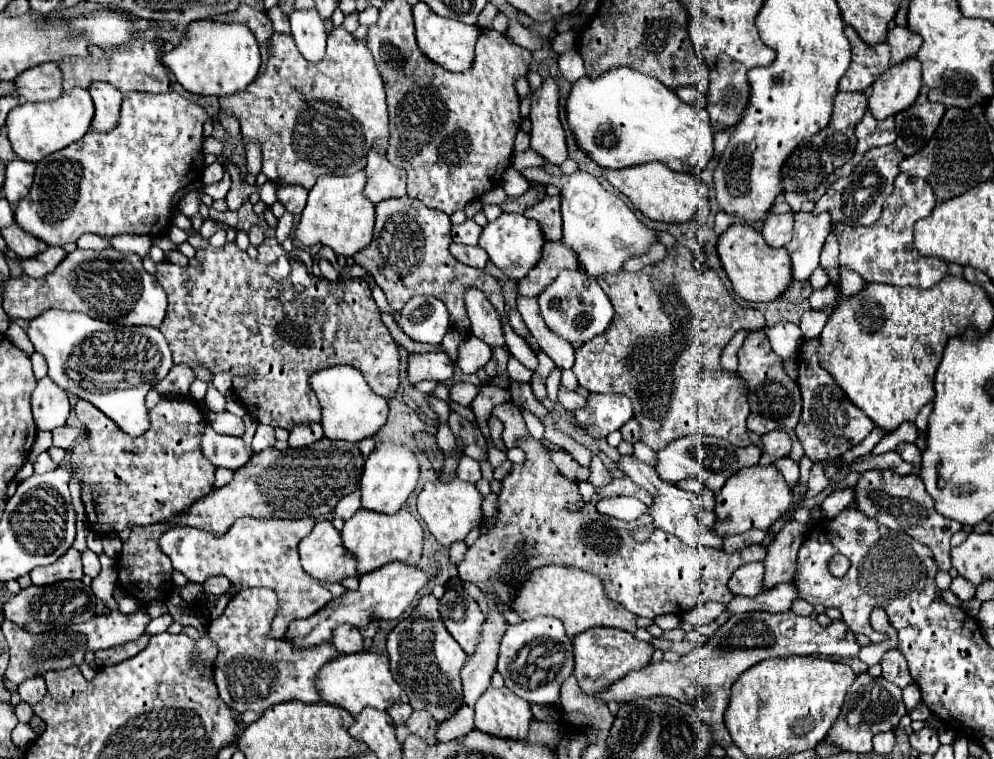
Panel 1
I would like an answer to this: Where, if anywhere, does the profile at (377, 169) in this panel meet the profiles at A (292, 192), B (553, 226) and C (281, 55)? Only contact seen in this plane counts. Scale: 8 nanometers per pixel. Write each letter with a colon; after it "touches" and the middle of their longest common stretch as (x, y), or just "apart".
A: apart
B: apart
C: touches (368, 152)

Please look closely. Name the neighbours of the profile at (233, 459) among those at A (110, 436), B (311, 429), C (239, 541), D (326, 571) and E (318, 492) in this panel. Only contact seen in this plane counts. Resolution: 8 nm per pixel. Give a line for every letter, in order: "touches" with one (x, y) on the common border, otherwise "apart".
A: touches (201, 449)
B: apart
C: apart
D: apart
E: touches (244, 464)

